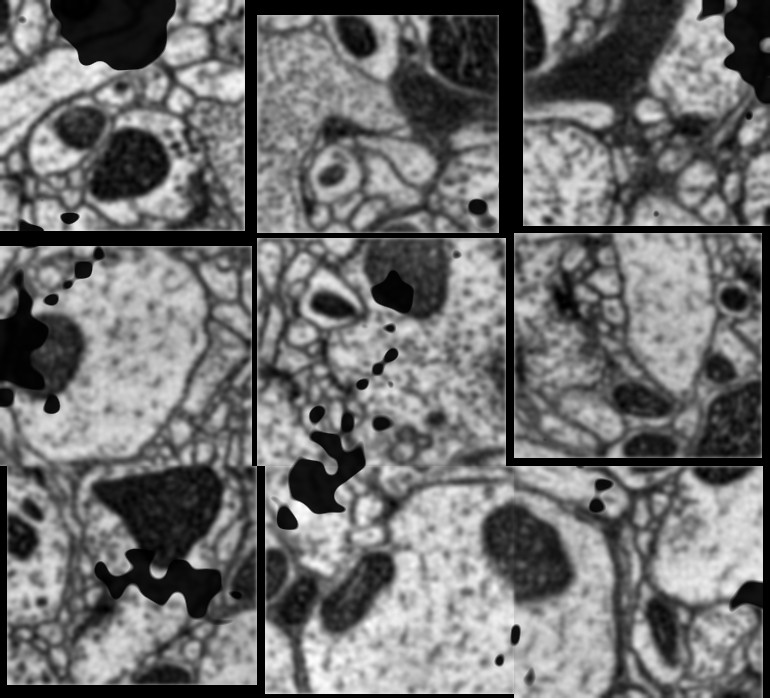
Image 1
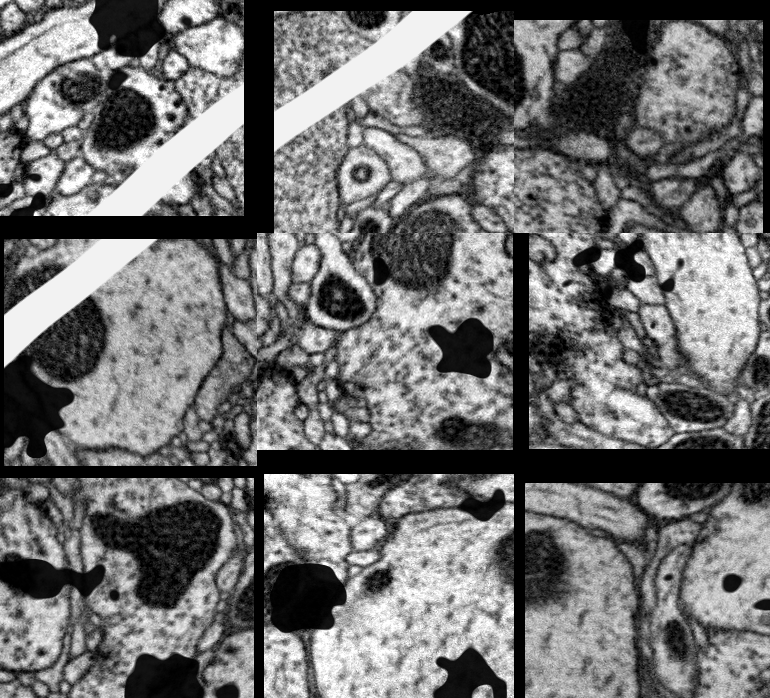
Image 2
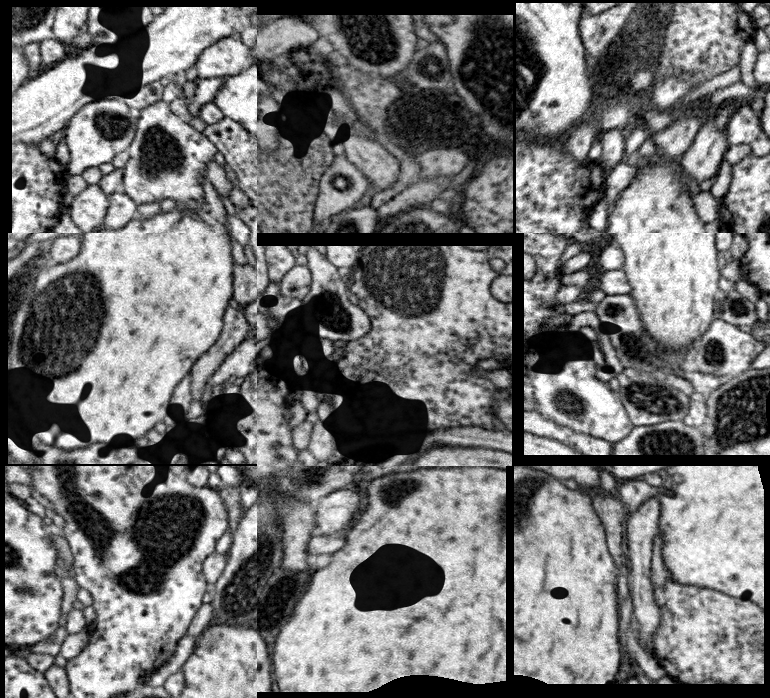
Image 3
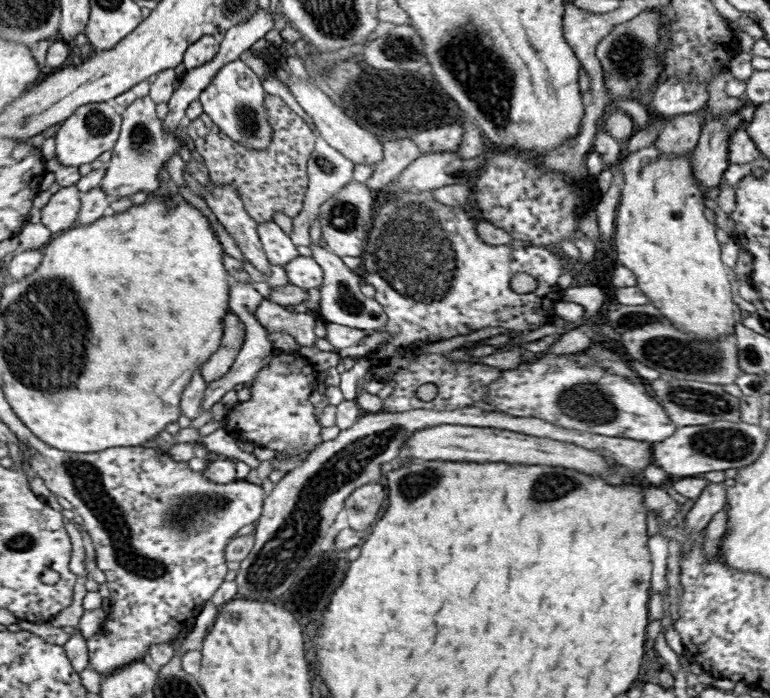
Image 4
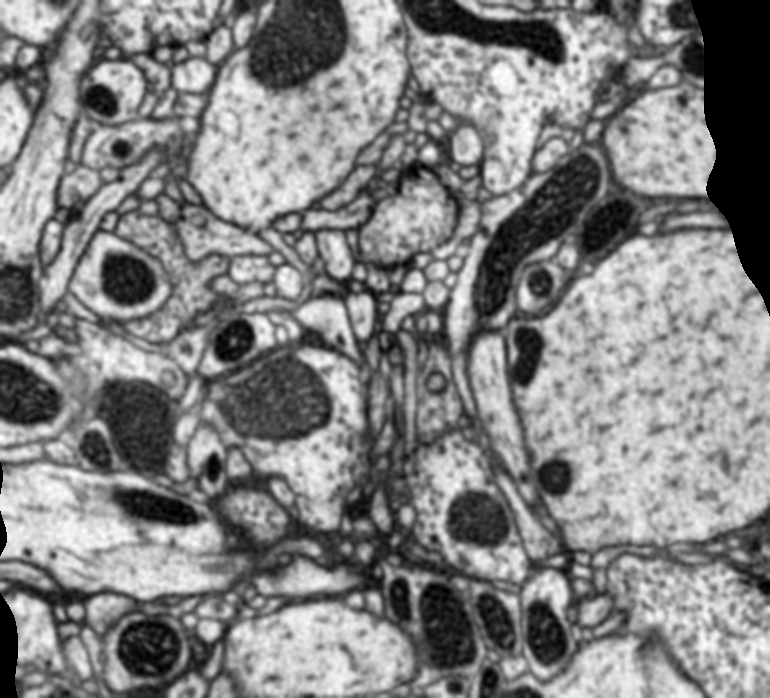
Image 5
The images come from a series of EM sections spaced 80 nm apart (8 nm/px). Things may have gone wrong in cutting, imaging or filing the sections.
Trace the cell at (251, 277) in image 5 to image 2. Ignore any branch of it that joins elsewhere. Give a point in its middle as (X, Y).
(283, 245)

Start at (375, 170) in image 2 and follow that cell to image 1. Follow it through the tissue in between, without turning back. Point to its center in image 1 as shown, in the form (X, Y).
(337, 171)

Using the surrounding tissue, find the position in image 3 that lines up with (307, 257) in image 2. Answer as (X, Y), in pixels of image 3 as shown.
(301, 275)

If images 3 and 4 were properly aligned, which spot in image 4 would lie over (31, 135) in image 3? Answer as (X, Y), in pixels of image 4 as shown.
(18, 139)

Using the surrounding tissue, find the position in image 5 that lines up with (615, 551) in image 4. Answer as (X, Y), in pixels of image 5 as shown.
(633, 517)

